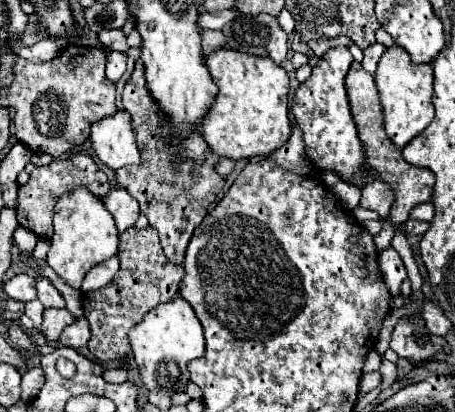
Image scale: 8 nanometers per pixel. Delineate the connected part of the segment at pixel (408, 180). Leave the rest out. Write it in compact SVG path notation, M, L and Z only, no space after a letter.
M352 63L348 75L346 75L346 89L348 89L348 99L350 99L350 109L352 109L352 115L354 115L354 121L356 121L356 127L358 127L358 135L362 139L362 145L364 145L364 151L366 151L366 157L368 157L368 165L370 169L374 169L382 181L390 183L392 189L396 191L396 201L390 209L390 215L388 219L384 219L382 223L382 229L378 235L374 235L374 245L378 249L378 253L382 253L384 249L390 247L390 241L396 233L396 225L402 225L406 219L408 219L408 213L412 207L420 205L420 203L428 203L432 199L432 187L434 187L434 173L430 173L430 169L422 169L422 167L416 167L416 165L410 165L404 161L402 157L402 149L398 149L388 137L386 137L386 131L384 131L384 123L382 123L382 103L378 99L378 89L376 89L376 81L374 77L362 69L360 63Z

